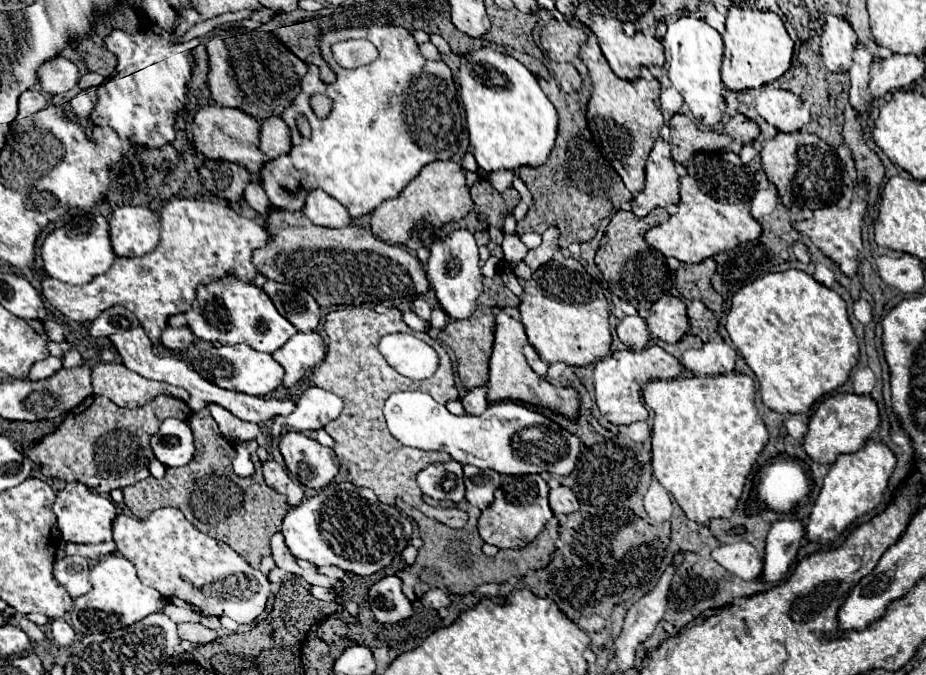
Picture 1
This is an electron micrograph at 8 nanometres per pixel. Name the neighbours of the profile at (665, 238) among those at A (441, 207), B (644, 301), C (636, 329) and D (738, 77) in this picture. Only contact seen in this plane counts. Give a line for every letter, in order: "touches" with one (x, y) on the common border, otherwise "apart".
A: apart
B: touches (649, 243)
C: apart
D: apart

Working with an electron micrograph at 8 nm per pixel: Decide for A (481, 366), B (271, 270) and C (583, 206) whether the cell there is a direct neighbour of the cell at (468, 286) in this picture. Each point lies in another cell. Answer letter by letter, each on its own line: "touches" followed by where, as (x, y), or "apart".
A: touches (463, 319)
B: touches (426, 276)
C: apart

